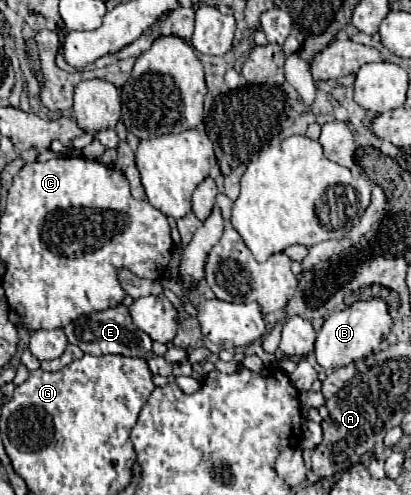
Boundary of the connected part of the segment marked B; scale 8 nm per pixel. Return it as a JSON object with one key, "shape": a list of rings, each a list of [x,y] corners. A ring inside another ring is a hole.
{"shape":[[[374,297],[368,301],[356,301],[350,307],[332,313],[324,321],[316,337],[318,365],[324,369],[336,369],[336,367],[344,367],[360,359],[366,359],[370,353],[374,353],[380,347],[384,335],[392,329],[392,325],[394,325],[394,319],[388,313],[386,301],[380,297]]]}

